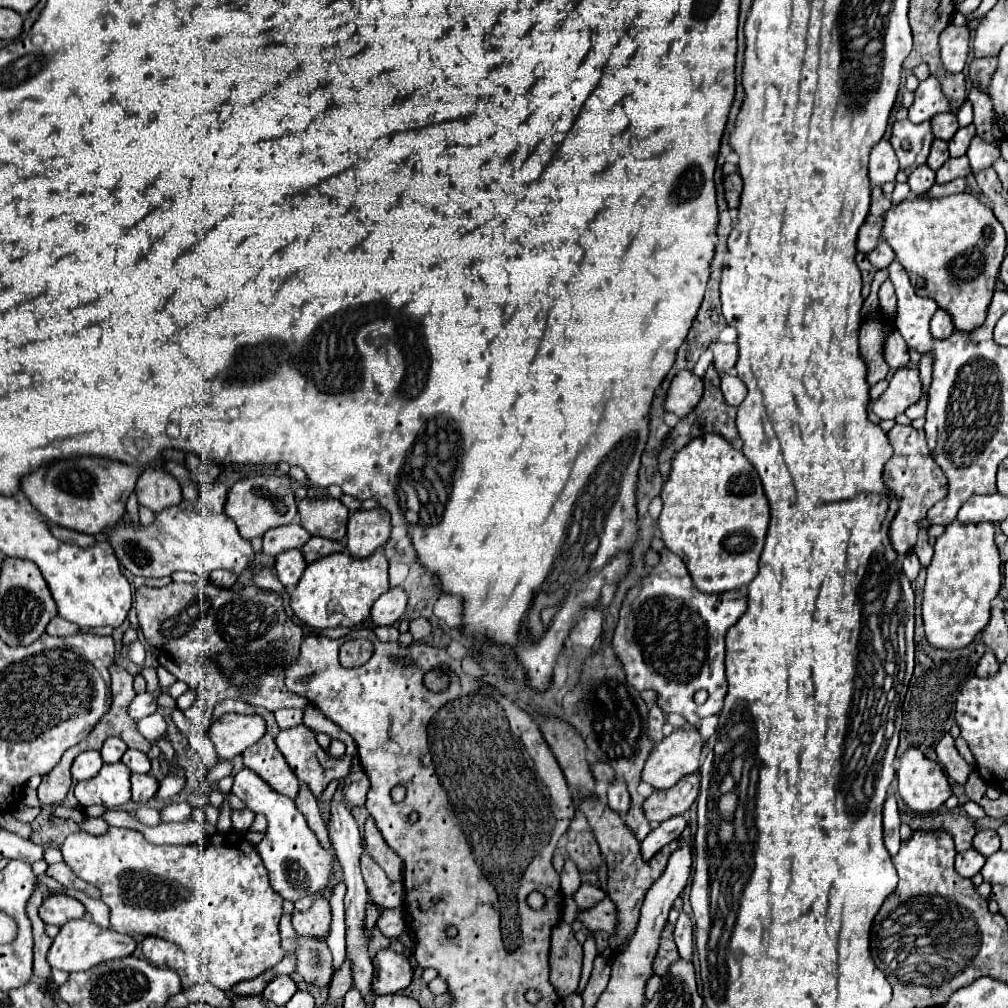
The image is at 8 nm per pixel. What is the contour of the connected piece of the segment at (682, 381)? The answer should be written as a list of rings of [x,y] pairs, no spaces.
[[[682,370],[674,376],[666,392],[664,410],[674,412],[678,418],[682,418],[694,410],[700,398],[702,398],[702,380],[694,376],[690,370]]]

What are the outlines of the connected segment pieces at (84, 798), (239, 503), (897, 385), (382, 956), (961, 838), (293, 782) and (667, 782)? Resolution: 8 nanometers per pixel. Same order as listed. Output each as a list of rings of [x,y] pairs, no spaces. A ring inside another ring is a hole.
[[[124,762],[104,764],[98,776],[78,782],[74,794],[82,806],[124,806],[126,802],[130,802],[130,776],[132,772]]]
[[[262,474],[262,476],[250,476],[244,480],[238,480],[228,492],[224,512],[236,522],[240,536],[246,540],[264,536],[266,530],[270,530],[270,528],[290,524],[294,520],[294,516],[298,514],[290,476],[286,476],[286,474],[264,476]]]
[[[898,368],[896,374],[890,380],[888,390],[872,404],[872,412],[880,420],[894,420],[898,414],[902,414],[908,406],[918,402],[924,394],[920,372],[918,368]]]
[[[384,948],[374,956],[376,978],[374,978],[374,994],[396,994],[402,992],[412,982],[412,964],[406,956],[394,952],[392,948]]]
[[[942,810],[936,814],[902,812],[900,818],[912,830],[946,830],[946,832],[950,832],[954,836],[958,852],[972,848],[972,838],[976,834],[976,828],[974,828],[974,822],[960,810]]]
[[[266,732],[260,742],[250,746],[244,754],[244,766],[256,772],[272,790],[284,794],[288,798],[296,798],[298,794],[298,778],[292,768],[286,764],[284,756],[280,754],[274,738]]]
[[[674,730],[650,752],[642,770],[642,782],[654,790],[672,788],[682,776],[698,770],[702,746],[698,730]]]

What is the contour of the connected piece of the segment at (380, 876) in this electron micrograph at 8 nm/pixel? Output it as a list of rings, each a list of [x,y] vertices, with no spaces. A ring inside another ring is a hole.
[[[366,850],[362,852],[360,868],[362,868],[362,876],[368,886],[368,894],[372,902],[384,908],[396,908],[404,904],[404,884],[400,882],[398,886],[396,882],[388,880],[384,870],[374,862],[374,858]]]

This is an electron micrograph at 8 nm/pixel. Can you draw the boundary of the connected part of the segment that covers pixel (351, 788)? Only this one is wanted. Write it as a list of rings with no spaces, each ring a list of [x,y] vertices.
[[[364,770],[352,772],[344,782],[344,798],[354,806],[362,806],[366,802],[368,790],[370,790],[370,780]]]

